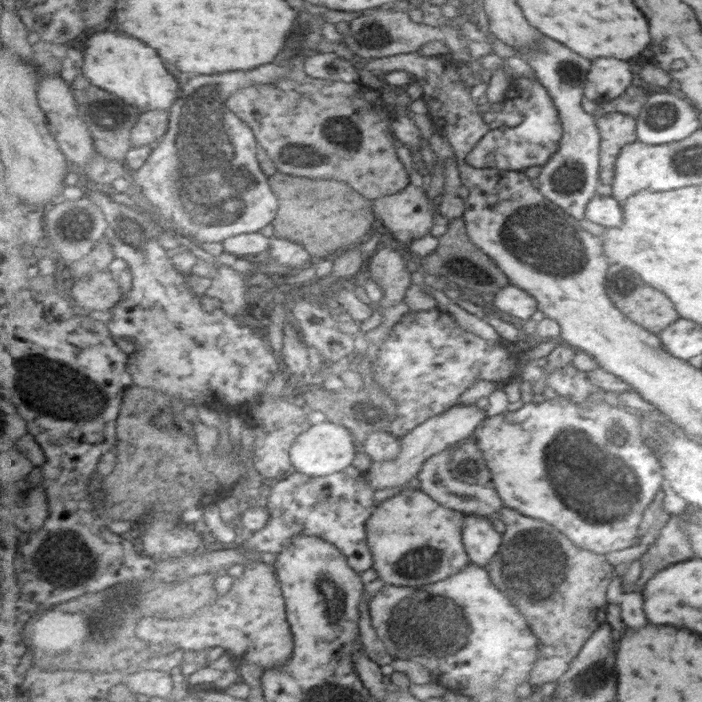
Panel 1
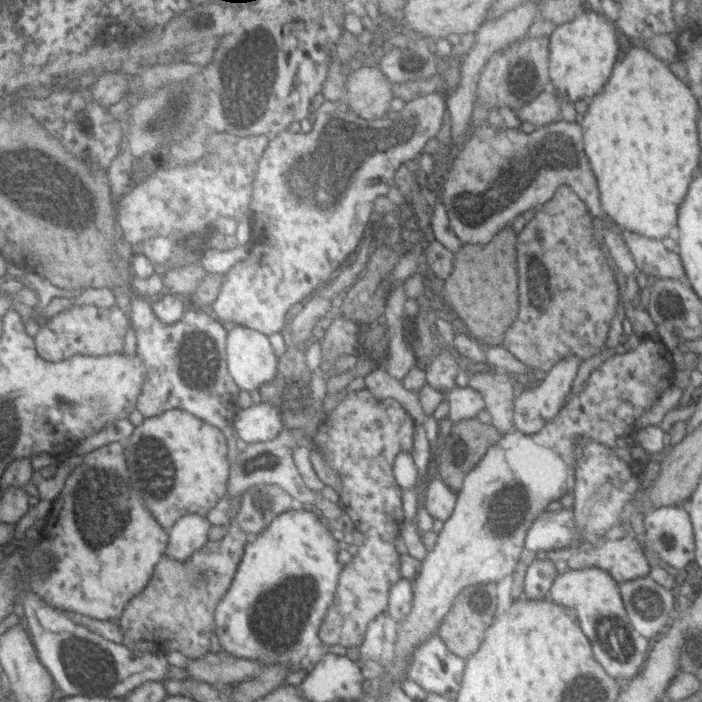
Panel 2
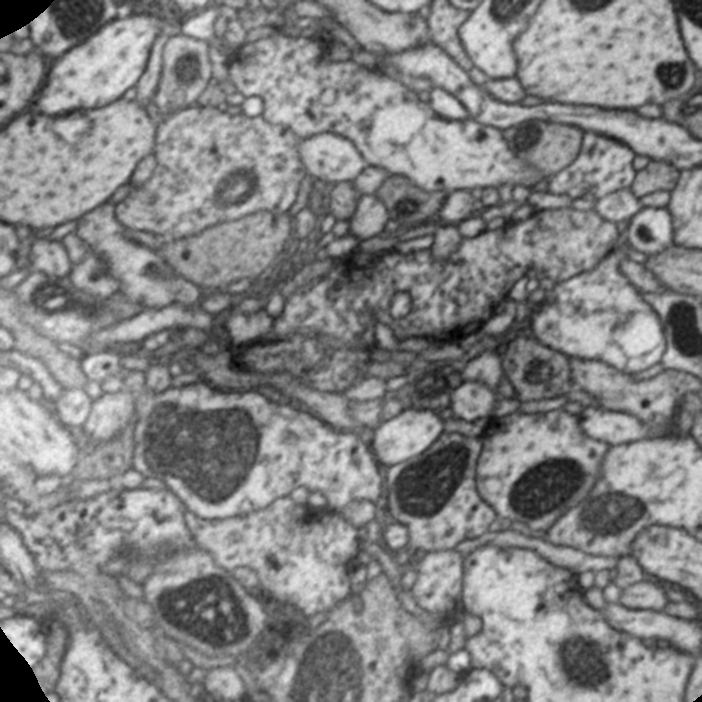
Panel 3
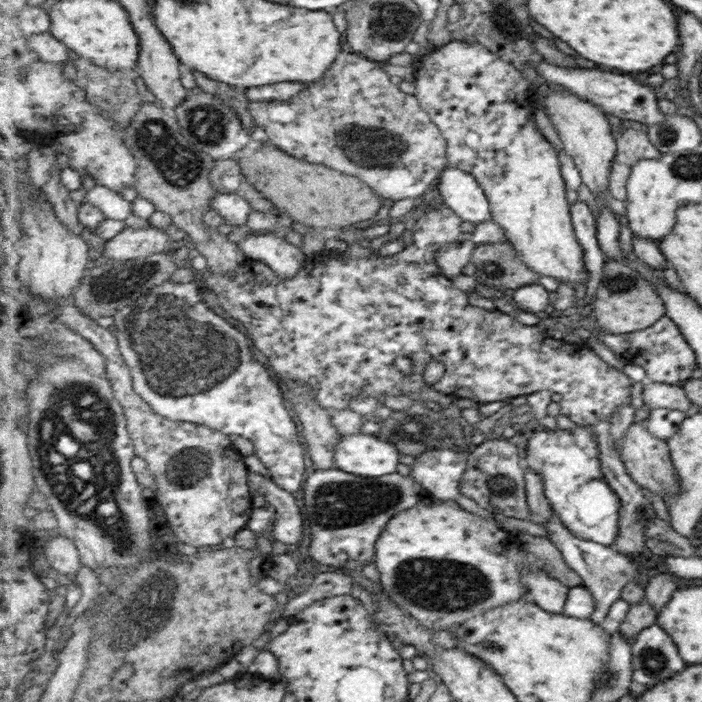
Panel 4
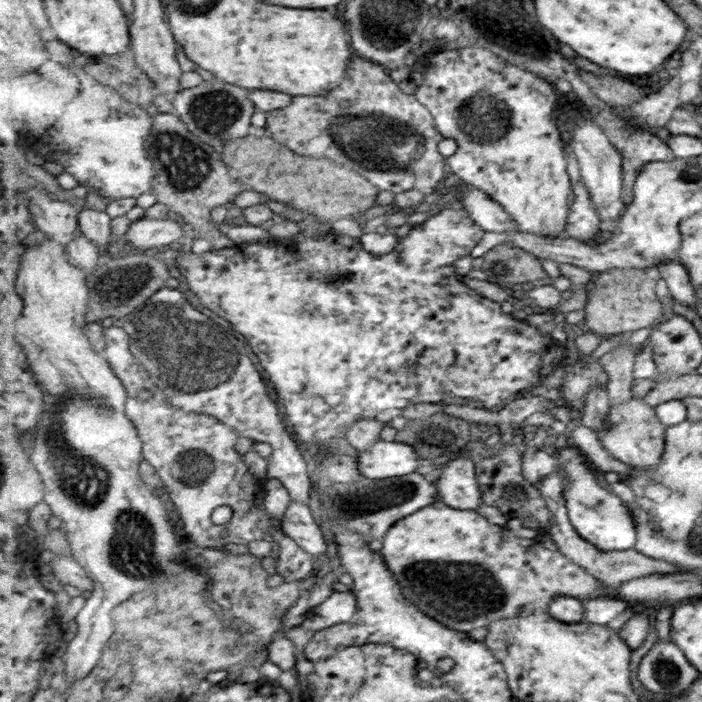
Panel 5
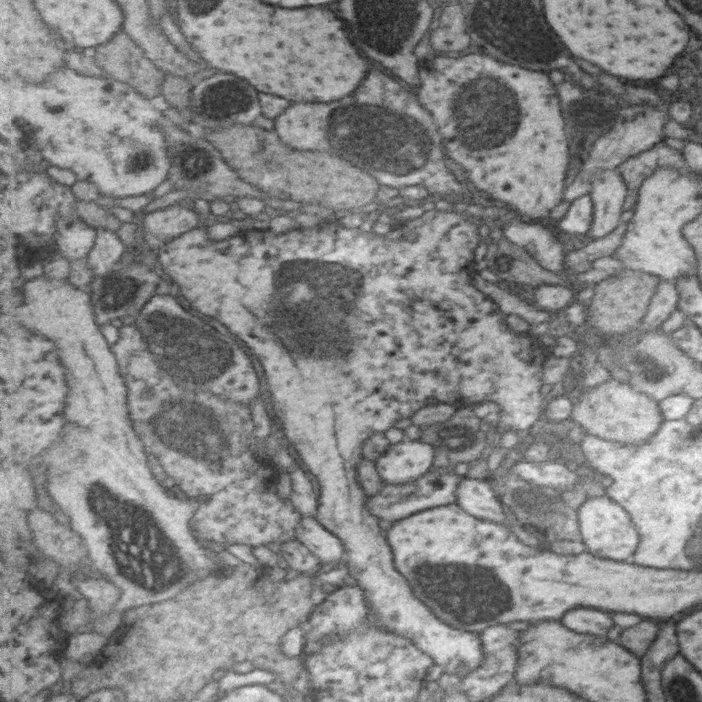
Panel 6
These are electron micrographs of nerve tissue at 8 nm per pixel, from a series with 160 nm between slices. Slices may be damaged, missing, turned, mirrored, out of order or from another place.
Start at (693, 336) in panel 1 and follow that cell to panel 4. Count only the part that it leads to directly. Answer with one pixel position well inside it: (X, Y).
(662, 351)

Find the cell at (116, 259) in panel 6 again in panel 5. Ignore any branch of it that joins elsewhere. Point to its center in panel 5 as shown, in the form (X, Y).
(96, 225)

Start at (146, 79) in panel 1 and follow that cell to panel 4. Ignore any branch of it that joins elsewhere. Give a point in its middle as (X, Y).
(98, 30)

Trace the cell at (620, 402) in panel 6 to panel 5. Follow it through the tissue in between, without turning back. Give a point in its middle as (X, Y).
(636, 436)

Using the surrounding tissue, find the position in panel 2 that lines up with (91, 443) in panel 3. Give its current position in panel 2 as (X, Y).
(369, 75)

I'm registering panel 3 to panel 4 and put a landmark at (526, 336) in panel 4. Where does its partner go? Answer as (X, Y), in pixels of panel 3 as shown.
(483, 235)

